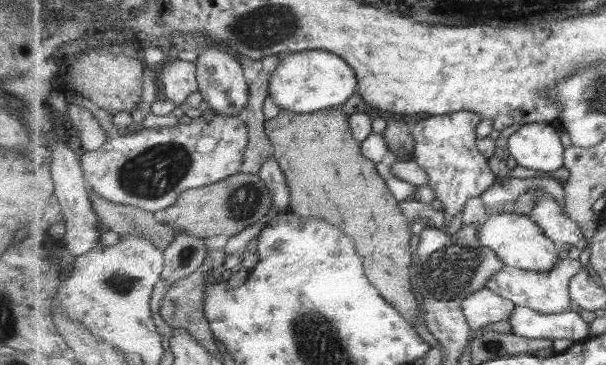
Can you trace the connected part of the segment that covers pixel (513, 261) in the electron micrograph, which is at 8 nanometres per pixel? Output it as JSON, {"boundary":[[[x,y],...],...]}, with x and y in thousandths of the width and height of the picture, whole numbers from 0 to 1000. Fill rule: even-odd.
{"boundary":[[[815,581],[804,586],[797,605],[789,611],[790,619],[790,658],[795,671],[812,679],[823,710],[830,712],[835,729],[845,729],[863,740],[875,740],[881,745],[903,745],[913,740],[917,718],[922,715],[922,690],[926,674],[913,655],[908,655],[896,625],[888,611],[878,605],[873,589],[856,586],[855,581]]]}

